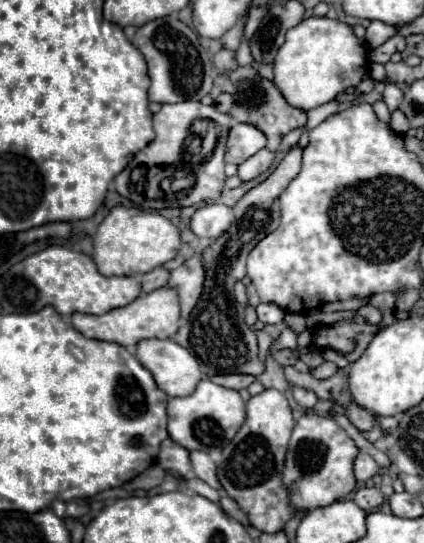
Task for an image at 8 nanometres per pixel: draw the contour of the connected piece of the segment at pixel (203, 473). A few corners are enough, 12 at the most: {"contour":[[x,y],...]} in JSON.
{"contour":[[191,451],[193,473],[223,493],[217,467],[203,451]]}

